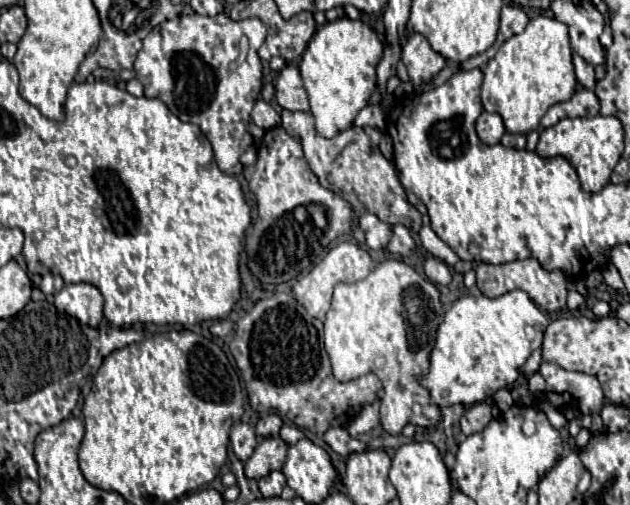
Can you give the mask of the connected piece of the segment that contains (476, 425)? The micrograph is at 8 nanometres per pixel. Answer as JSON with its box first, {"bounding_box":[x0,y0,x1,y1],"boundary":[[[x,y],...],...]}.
{"bounding_box":[461,403,493,435],"boundary":[[[475,403],[475,405],[471,405],[471,407],[465,411],[465,415],[461,417],[461,431],[463,431],[465,435],[479,433],[479,431],[483,431],[483,429],[489,425],[491,419],[493,419],[493,415],[491,415],[491,405],[489,405],[489,403]]]}

